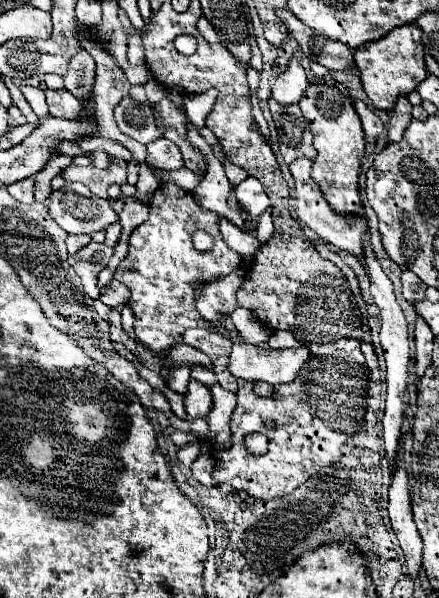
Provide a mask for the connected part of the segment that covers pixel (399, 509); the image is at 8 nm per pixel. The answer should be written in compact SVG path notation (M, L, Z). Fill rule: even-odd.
M398 458L398 470L394 470L394 478L392 478L388 496L390 496L388 516L390 516L392 528L396 532L396 538L400 542L400 548L404 550L408 574L416 580L422 570L422 538L412 520L409 475L406 474L402 458Z

